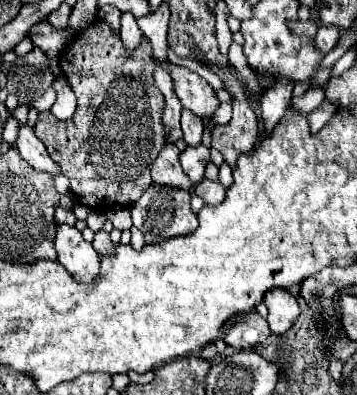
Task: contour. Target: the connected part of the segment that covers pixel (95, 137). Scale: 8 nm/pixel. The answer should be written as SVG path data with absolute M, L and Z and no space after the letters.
M95 19L63 49L59 65L77 93L77 111L67 121L53 119L49 111L41 113L33 127L35 135L67 175L69 189L81 205L91 209L133 205L151 185L151 165L165 145L161 123L165 101L153 81L155 61L149 39L143 37L141 45L129 51L103 19Z

